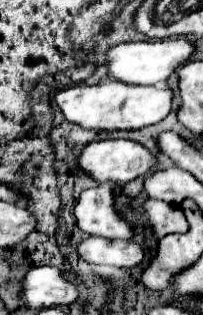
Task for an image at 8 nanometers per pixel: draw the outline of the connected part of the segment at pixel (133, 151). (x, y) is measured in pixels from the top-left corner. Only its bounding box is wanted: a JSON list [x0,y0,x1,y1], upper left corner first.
[79,140,157,184]

